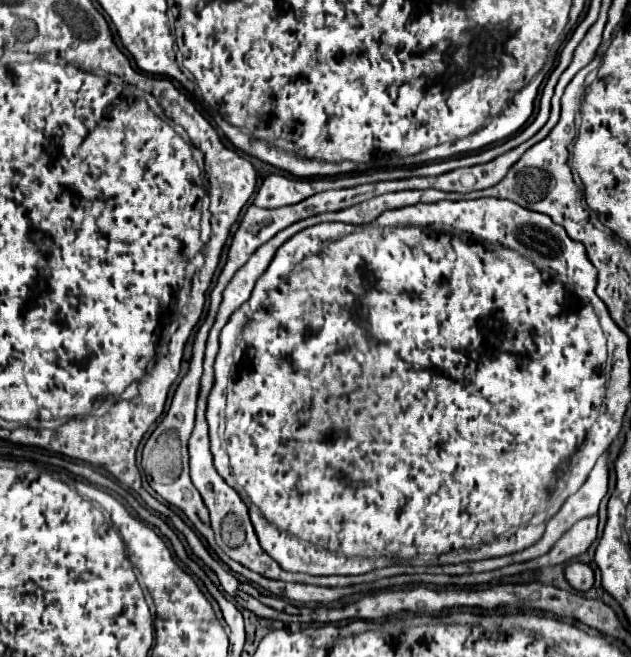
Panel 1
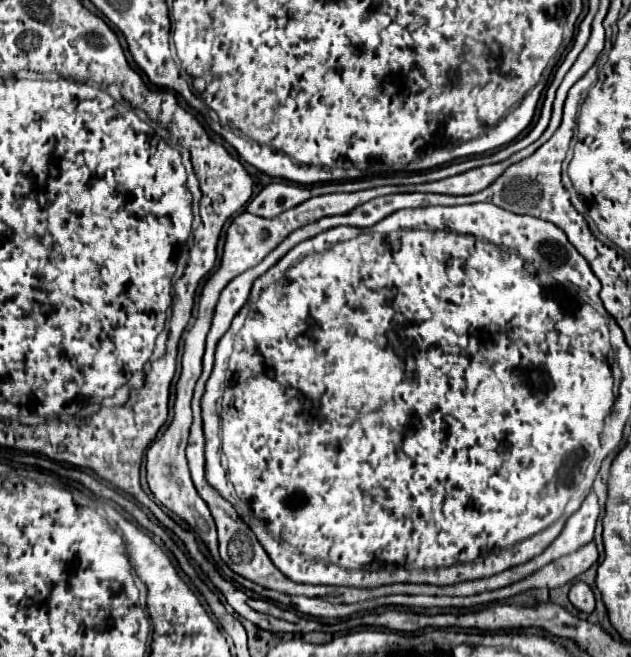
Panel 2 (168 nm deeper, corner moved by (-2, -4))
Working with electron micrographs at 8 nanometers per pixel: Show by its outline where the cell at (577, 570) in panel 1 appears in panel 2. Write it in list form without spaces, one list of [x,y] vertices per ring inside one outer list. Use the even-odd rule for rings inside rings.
[[[586,582],[572,584],[572,588],[570,588],[570,602],[578,610],[590,614],[594,610],[594,592],[592,592],[592,588]]]

